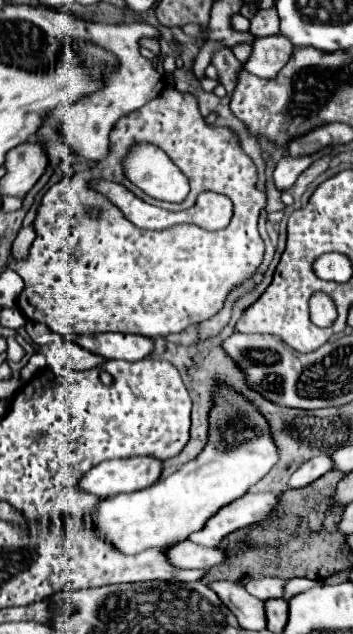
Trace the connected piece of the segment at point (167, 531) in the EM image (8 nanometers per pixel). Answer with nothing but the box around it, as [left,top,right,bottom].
[90,392,276,554]

